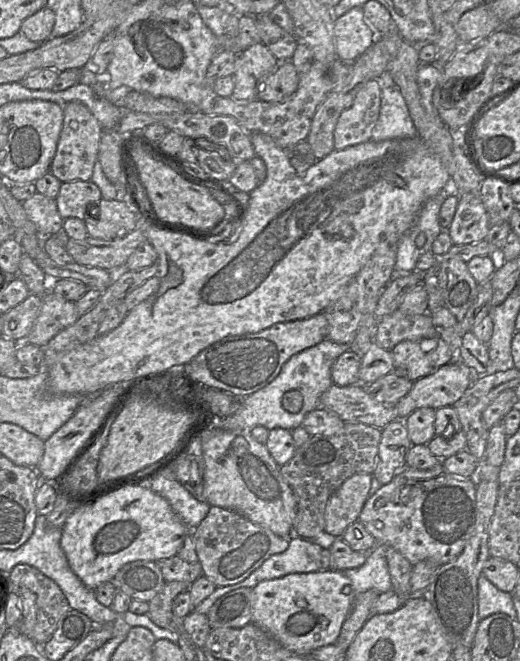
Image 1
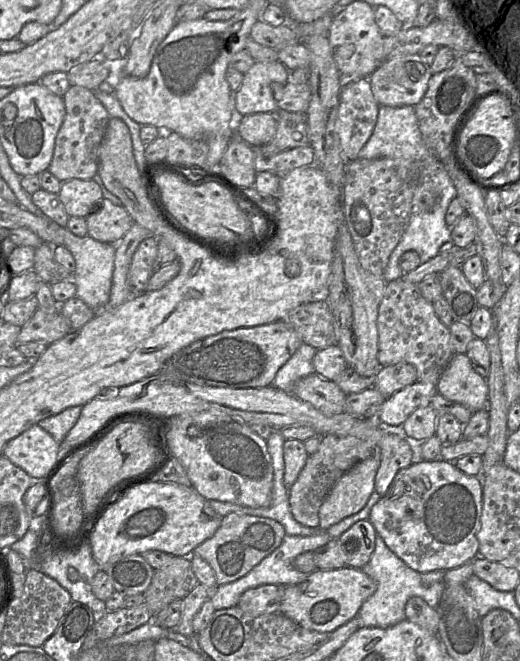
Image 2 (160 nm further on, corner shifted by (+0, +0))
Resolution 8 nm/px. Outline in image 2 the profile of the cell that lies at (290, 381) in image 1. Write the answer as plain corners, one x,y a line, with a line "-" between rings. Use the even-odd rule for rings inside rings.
302,343
291,358
278,370
272,386
286,393
293,394
295,384
302,378
315,373
313,358
317,350

